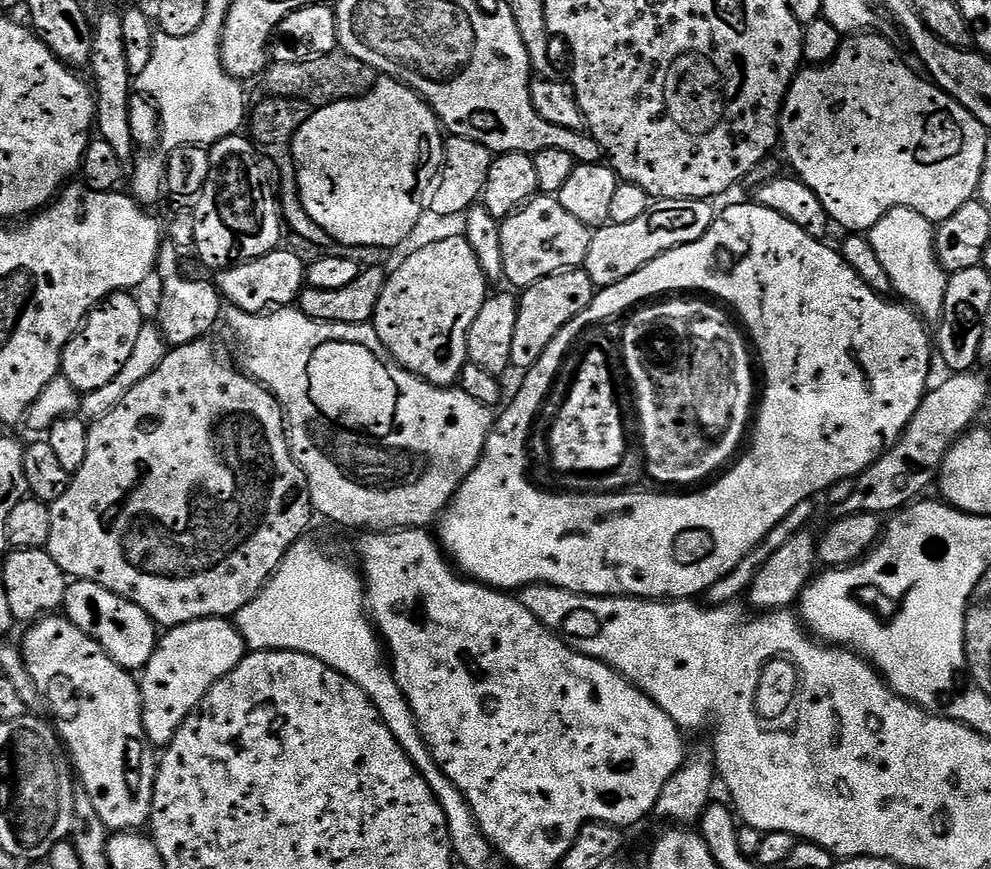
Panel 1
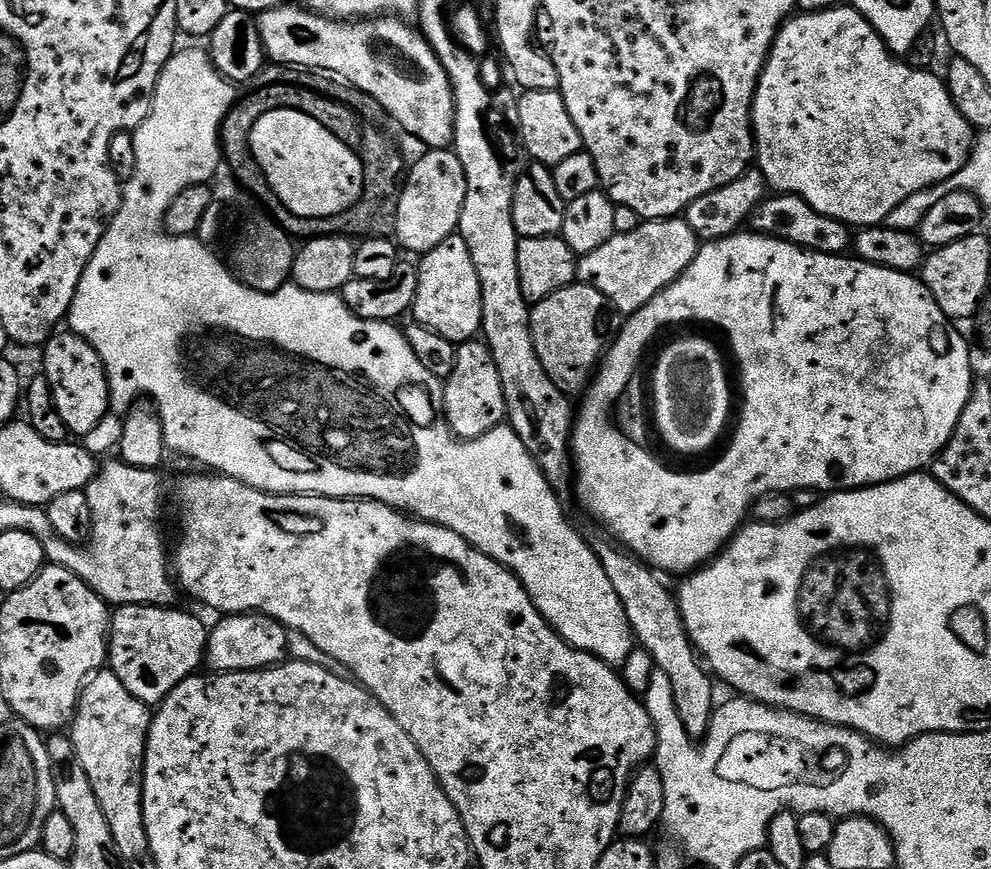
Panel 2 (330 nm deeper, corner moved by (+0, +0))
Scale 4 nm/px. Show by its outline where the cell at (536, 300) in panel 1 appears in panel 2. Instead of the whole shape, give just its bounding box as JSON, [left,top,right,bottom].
[530,282,610,394]

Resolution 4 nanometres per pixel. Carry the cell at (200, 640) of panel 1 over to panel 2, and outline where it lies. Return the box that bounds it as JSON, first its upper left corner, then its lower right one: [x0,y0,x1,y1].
[206,614,289,673]

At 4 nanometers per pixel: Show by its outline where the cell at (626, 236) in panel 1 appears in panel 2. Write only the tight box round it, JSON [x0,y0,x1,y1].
[576,218,698,314]

